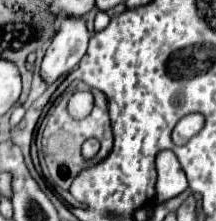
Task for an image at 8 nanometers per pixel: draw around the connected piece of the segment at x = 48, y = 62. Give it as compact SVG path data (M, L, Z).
M61 18L61 28L41 62L41 80L49 86L61 76L67 76L71 70L75 70L87 52L87 42L89 32L83 20Z

